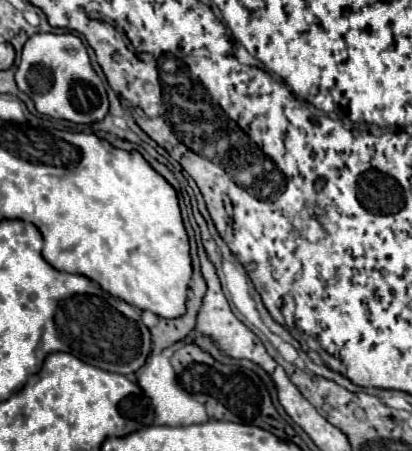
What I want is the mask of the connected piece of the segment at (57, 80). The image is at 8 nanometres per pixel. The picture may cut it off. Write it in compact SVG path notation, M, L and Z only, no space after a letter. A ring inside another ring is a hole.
M72 33L32 35L22 49L22 61L16 69L16 85L20 91L32 97L40 113L54 119L66 119L72 123L94 123L102 121L108 113L104 83L94 73L84 43Z

